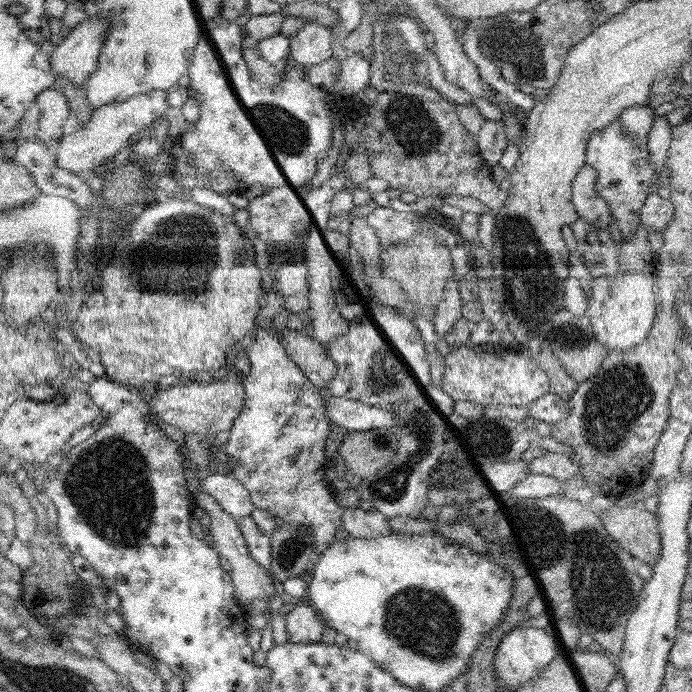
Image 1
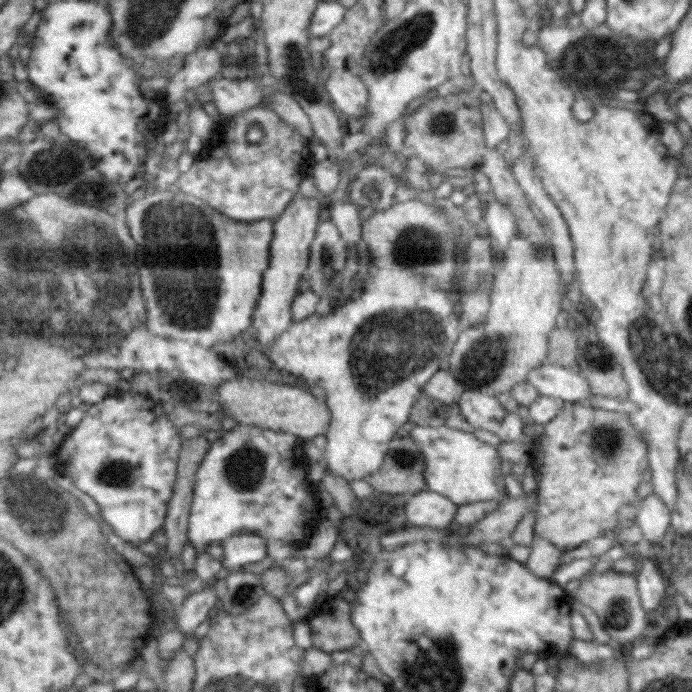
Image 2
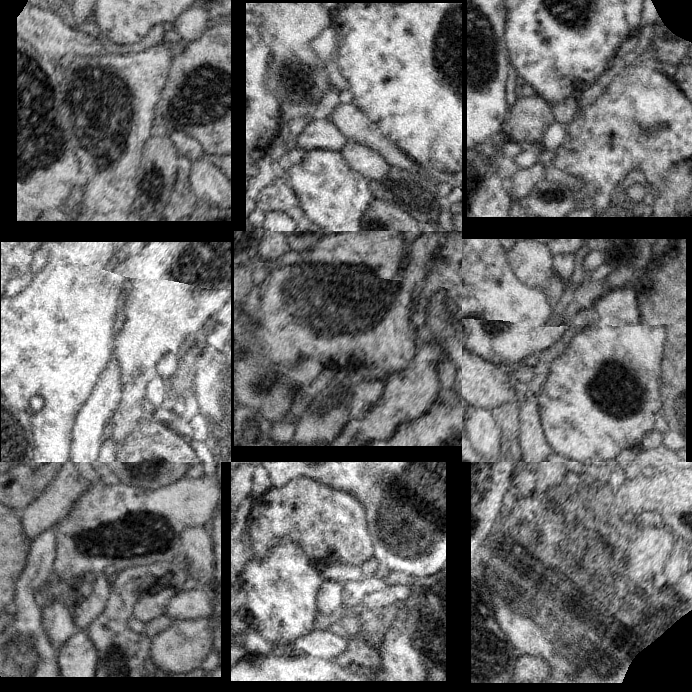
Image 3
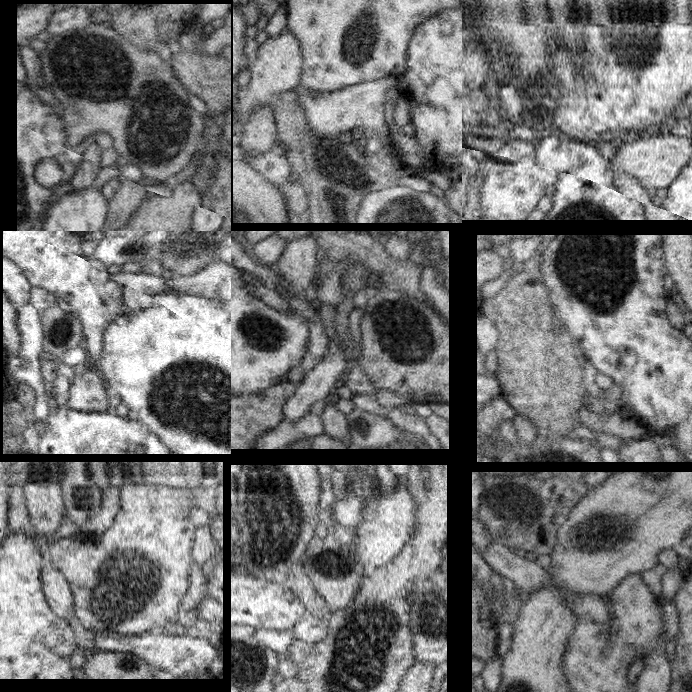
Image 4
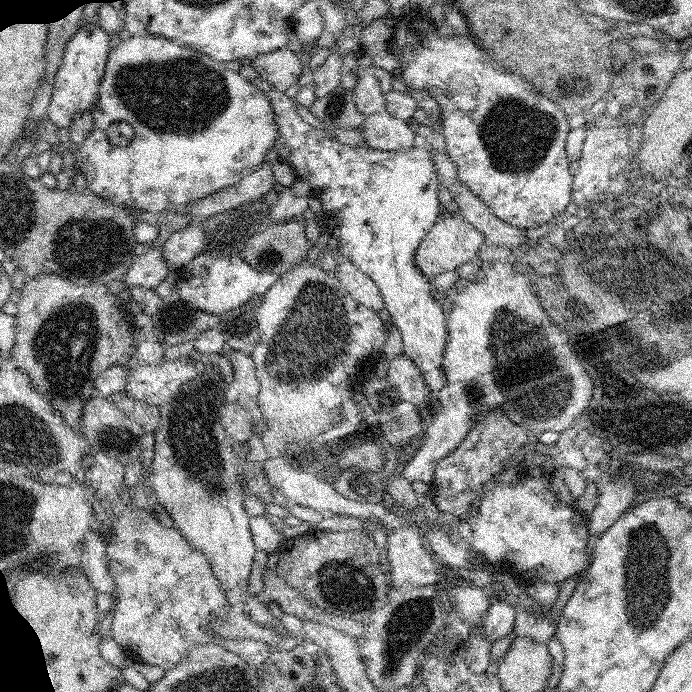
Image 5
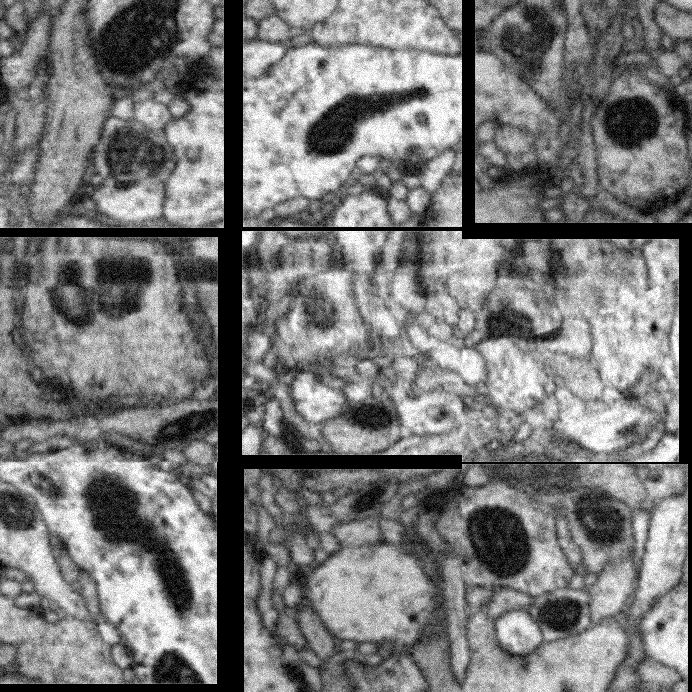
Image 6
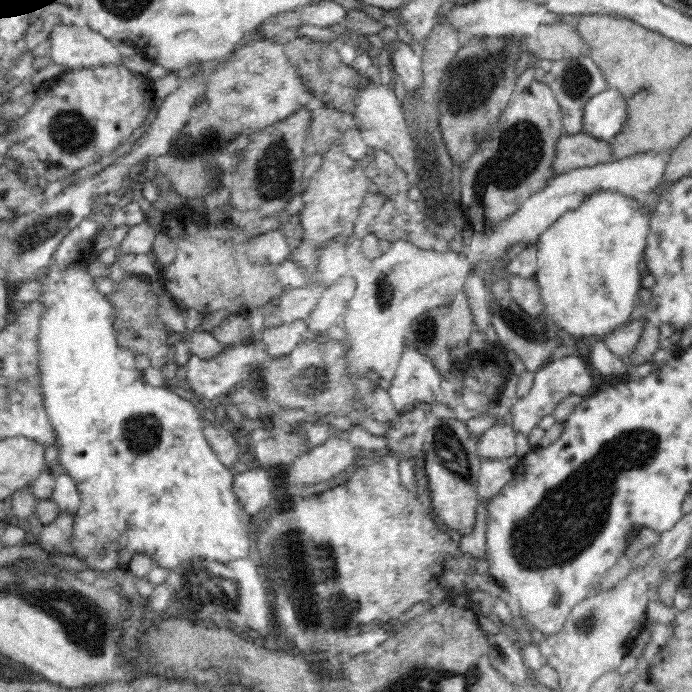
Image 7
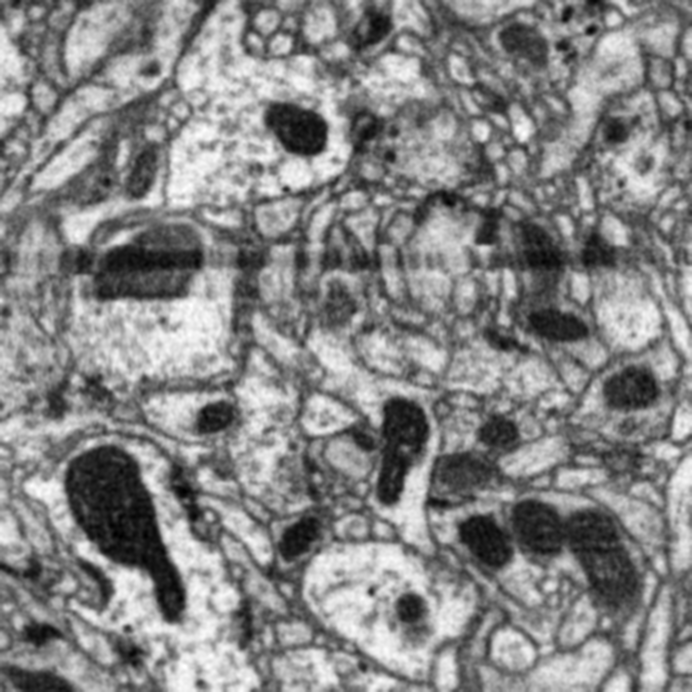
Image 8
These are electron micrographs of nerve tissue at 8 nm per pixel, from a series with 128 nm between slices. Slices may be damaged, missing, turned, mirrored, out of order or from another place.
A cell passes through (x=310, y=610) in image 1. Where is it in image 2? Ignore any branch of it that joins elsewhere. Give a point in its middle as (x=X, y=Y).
(x=333, y=631)

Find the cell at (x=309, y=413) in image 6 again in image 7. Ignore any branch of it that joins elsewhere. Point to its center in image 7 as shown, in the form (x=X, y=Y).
(x=416, y=379)

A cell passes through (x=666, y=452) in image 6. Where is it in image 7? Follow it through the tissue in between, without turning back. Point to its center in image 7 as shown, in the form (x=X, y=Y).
(x=408, y=66)

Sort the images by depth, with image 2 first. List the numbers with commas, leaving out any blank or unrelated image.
2, 3, 5, 4, 1, 8, 7, 6

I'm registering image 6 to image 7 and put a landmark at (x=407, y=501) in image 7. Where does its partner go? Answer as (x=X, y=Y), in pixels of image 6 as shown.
(x=167, y=390)

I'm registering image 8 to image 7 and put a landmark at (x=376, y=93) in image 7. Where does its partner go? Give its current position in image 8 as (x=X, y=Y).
(x=599, y=433)

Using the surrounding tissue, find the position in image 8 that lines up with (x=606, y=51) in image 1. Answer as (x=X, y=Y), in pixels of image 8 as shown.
(x=611, y=48)

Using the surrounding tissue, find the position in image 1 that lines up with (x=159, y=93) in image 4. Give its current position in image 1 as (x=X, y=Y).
(x=603, y=563)

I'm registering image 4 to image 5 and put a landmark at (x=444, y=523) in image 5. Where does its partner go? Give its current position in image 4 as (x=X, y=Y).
(x=293, y=358)

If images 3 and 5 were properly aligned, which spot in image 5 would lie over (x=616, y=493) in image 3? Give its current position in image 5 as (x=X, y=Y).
(x=611, y=219)

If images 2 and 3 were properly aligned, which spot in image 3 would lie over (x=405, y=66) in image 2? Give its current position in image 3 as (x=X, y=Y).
(x=133, y=520)

